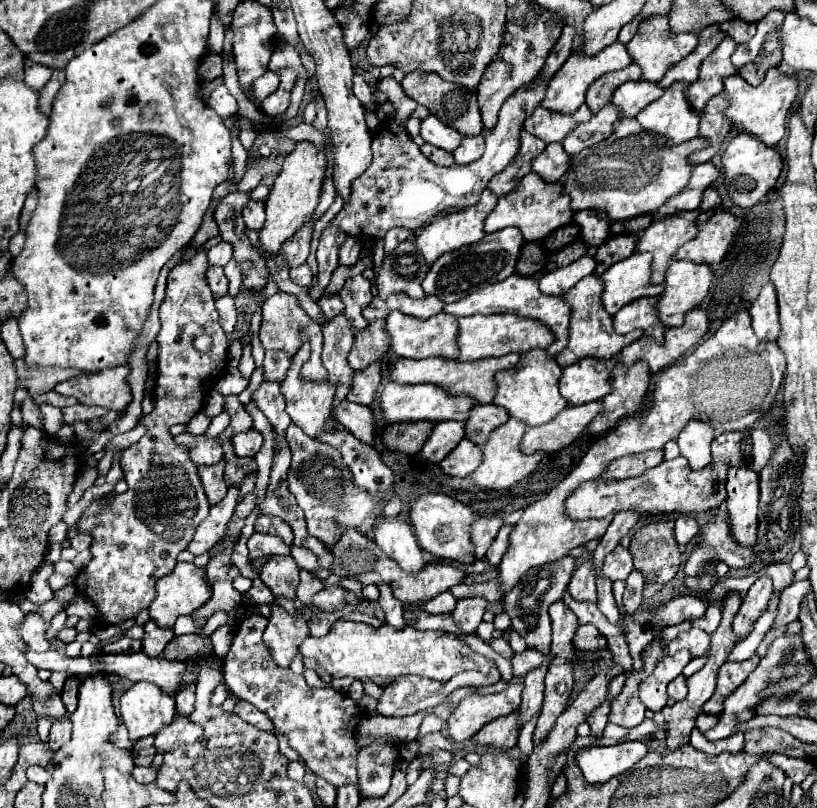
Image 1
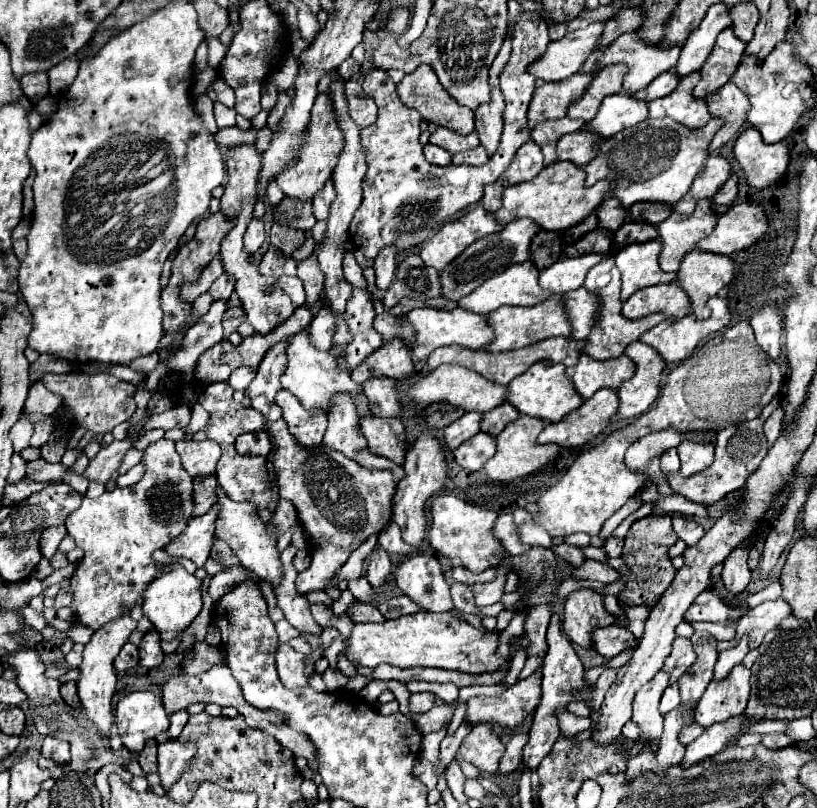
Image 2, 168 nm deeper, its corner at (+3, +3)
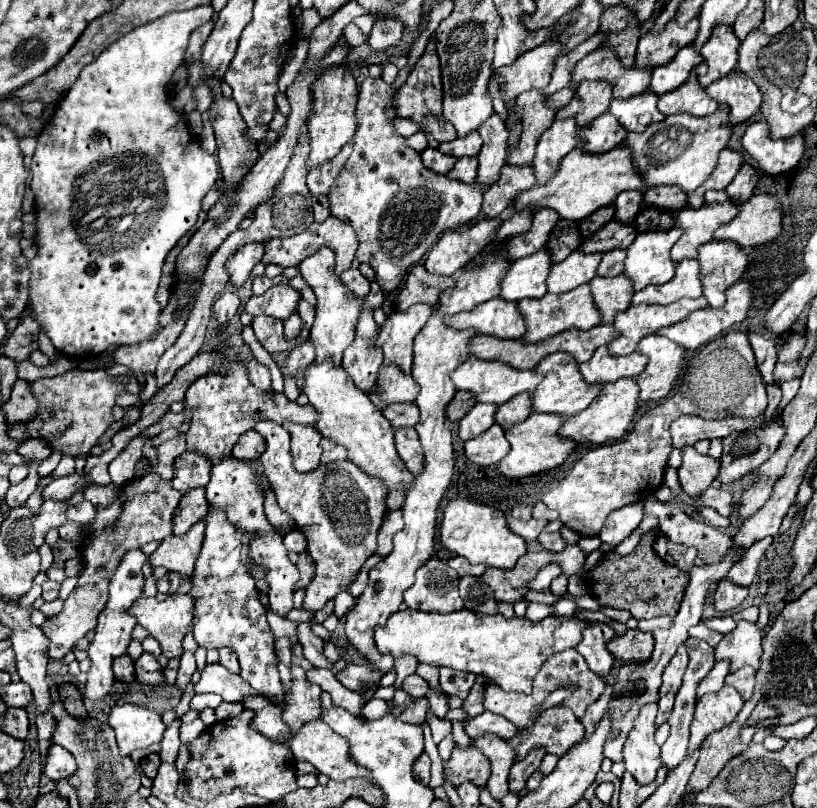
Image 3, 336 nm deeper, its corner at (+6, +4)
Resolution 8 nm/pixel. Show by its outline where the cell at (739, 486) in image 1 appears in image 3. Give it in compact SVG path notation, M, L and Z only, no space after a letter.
M722 580L714 592L714 608L718 612L732 612L744 602L746 596L748 596L748 588Z

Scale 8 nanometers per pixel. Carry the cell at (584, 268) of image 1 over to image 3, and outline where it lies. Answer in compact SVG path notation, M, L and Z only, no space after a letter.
M572 252L564 262L558 262L552 266L548 276L548 292L560 294L578 288L580 284L590 282L596 276L598 264L602 260L602 254L584 254L584 252Z

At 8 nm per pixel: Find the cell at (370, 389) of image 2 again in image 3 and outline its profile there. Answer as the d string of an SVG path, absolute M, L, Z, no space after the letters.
M390 404L384 410L386 420L394 426L394 428L408 428L408 426L416 426L420 412L416 404Z

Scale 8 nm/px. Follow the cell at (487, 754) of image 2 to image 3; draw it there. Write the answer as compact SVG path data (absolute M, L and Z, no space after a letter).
M454 748L450 760L442 770L442 776L444 782L450 782L454 788L458 788L464 782L472 782L474 786L484 788L490 776L490 762L476 748Z

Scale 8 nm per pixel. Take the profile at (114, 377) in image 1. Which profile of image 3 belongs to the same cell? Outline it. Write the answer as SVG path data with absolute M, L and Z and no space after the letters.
M70 370L56 378L40 378L30 384L32 394L38 400L38 412L34 420L26 424L28 438L44 438L52 450L68 456L88 456L90 448L98 444L100 436L114 422L112 406L116 394L124 390L122 384L114 382L106 370Z

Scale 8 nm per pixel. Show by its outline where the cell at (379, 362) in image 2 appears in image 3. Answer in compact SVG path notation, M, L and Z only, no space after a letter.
M384 366L374 392L370 392L370 400L378 410L384 410L396 402L414 402L420 388L412 376L406 376L398 366Z

